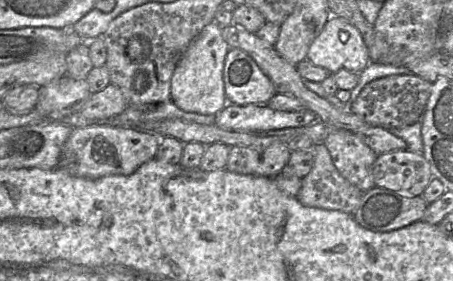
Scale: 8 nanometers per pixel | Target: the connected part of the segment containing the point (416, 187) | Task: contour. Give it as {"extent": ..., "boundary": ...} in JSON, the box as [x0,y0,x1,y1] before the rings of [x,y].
{"extent":[373,149,433,197],"boundary":[[[408,149],[377,156],[373,166],[375,186],[393,190],[404,197],[421,196],[433,175],[423,154]]]}

